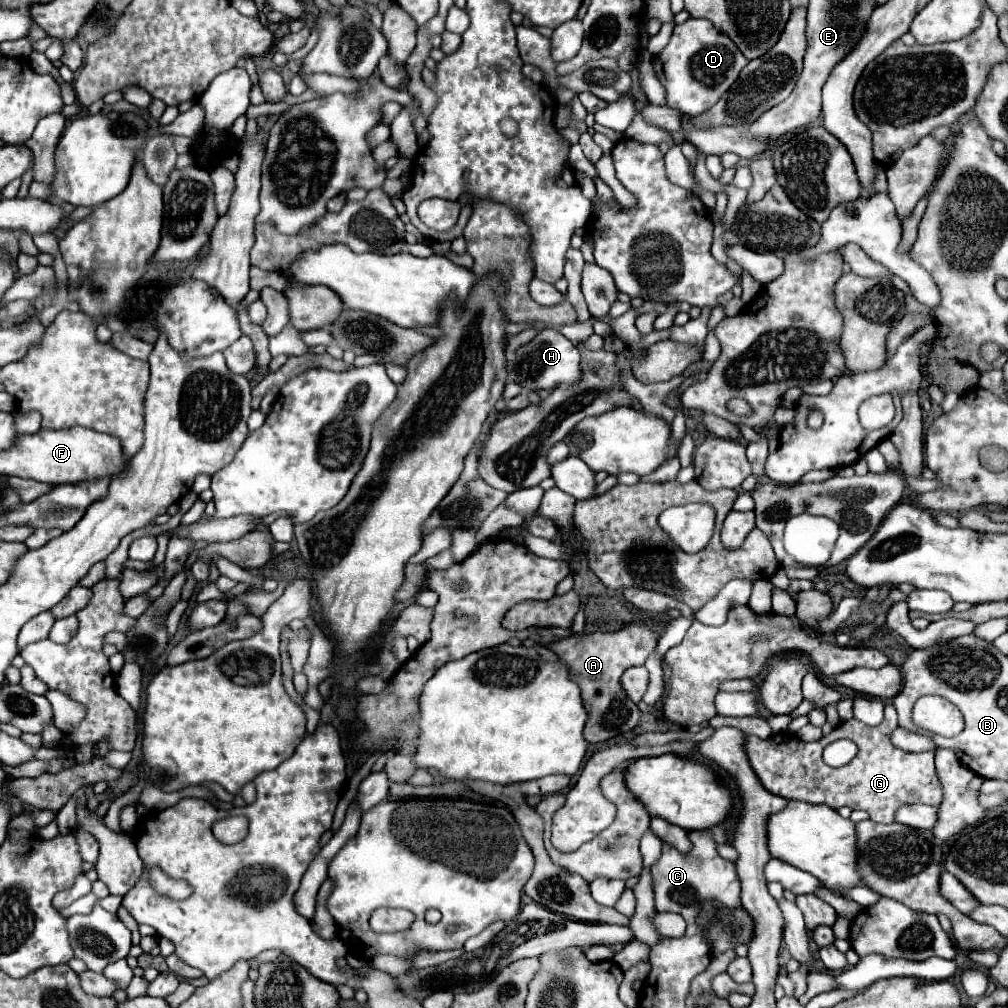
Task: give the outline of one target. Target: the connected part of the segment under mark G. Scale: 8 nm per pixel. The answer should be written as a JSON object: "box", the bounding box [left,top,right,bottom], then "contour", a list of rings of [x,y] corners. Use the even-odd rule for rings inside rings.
{"box":[747,703,943,829],"contour":[[[893,703],[885,705],[885,719],[881,725],[869,727],[857,719],[841,721],[829,735],[819,741],[797,741],[795,735],[779,733],[769,739],[747,737],[749,761],[761,779],[763,787],[779,797],[797,799],[807,803],[825,803],[831,809],[843,805],[851,809],[863,809],[877,823],[905,823],[909,827],[933,829],[937,823],[937,807],[941,805],[943,791],[935,773],[935,751],[907,753],[891,743],[891,733],[897,729],[897,711]],[[837,739],[851,739],[857,745],[857,755],[843,767],[833,769],[823,763],[823,747]],[[923,803],[923,805],[913,805]],[[909,805],[909,807],[901,807]]]}

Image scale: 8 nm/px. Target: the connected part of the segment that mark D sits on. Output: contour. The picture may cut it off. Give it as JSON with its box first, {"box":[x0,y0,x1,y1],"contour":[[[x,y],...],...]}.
{"box":[655,17,749,117],"contour":[[[693,17],[683,25],[675,25],[669,43],[655,57],[657,75],[667,93],[667,105],[691,117],[711,109],[735,83],[747,63],[749,61],[737,49],[737,45],[725,33],[717,31],[711,21]]]}

